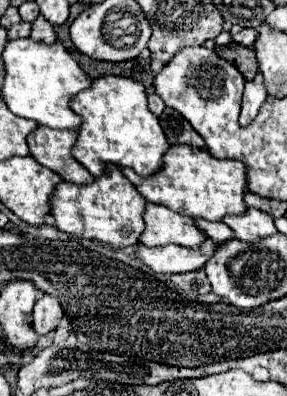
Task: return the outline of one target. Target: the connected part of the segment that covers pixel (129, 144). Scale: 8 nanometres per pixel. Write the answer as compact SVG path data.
M124 76L96 78L92 88L72 98L72 110L82 116L72 154L94 176L106 174L106 164L134 168L140 176L150 176L162 168L170 142L166 140L160 120L148 110L146 88L140 82Z

